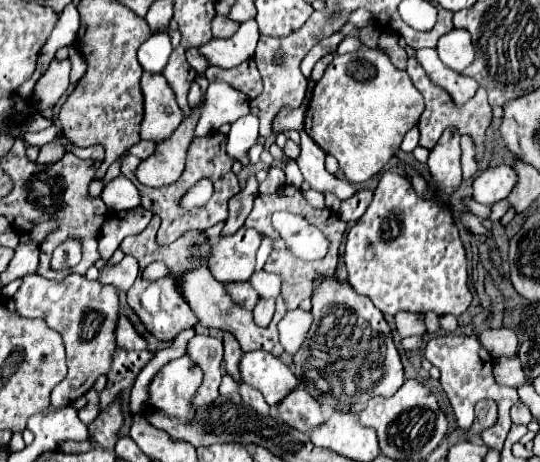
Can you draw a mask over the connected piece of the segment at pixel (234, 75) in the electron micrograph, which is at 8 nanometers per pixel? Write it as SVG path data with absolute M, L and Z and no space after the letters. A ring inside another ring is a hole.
M247 59L241 63L241 67L235 69L221 69L221 67L209 67L205 71L205 77L209 81L227 81L233 87L239 87L249 99L255 99L261 93L261 77L255 69L253 59Z

